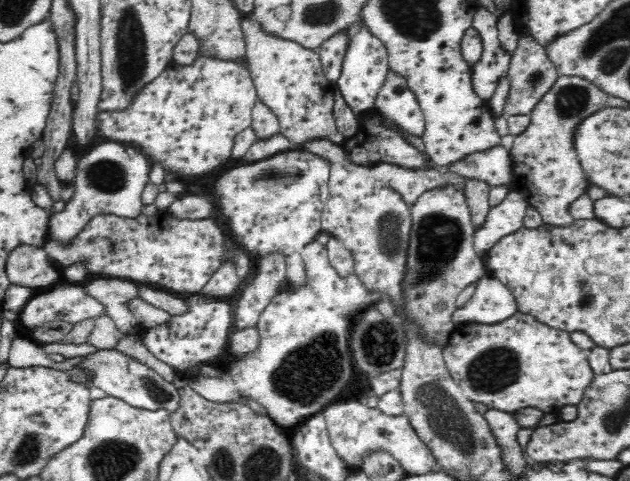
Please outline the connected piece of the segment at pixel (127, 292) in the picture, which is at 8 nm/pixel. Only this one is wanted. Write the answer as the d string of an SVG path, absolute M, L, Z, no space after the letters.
M90 276L85 289L87 294L106 305L106 315L112 318L115 328L125 336L133 336L137 319L127 309L127 300L139 299L136 282L111 276Z

